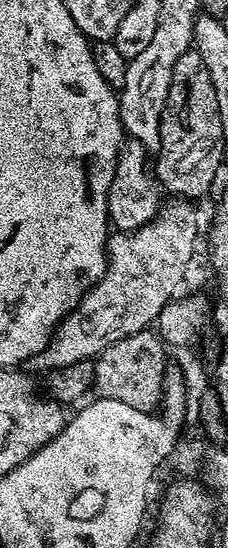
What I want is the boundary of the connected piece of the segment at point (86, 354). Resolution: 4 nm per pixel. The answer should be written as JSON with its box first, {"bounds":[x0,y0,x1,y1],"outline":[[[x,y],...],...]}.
{"bounds":[33,197,199,373],"outline":[[[175,197],[167,202],[160,206],[158,213],[139,231],[120,231],[108,238],[107,272],[90,287],[83,300],[55,328],[47,348],[33,360],[37,370],[50,373],[58,367],[73,365],[73,361],[94,360],[106,347],[122,338],[148,330],[158,320],[161,309],[165,309],[165,305],[176,298],[178,291],[175,290],[186,277],[187,266],[195,255],[195,242],[199,239],[199,215],[195,212],[196,204],[186,198]]]}

